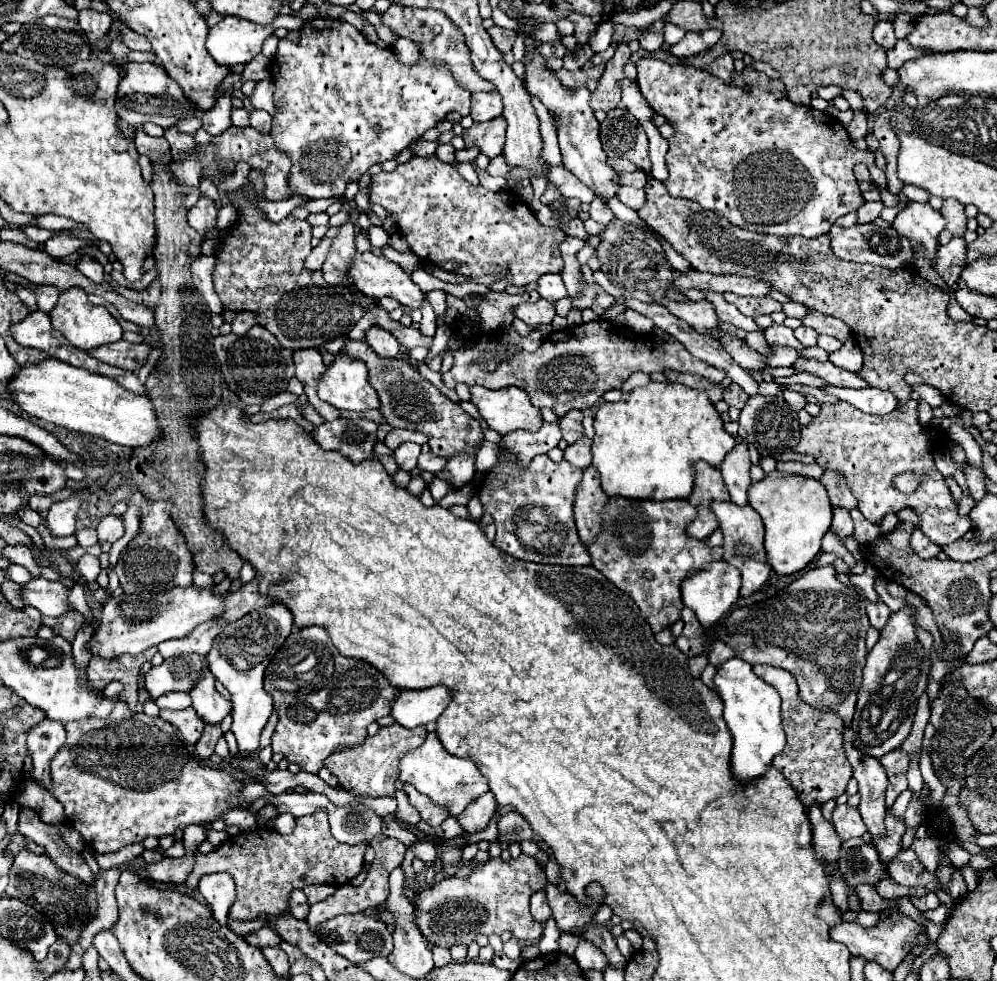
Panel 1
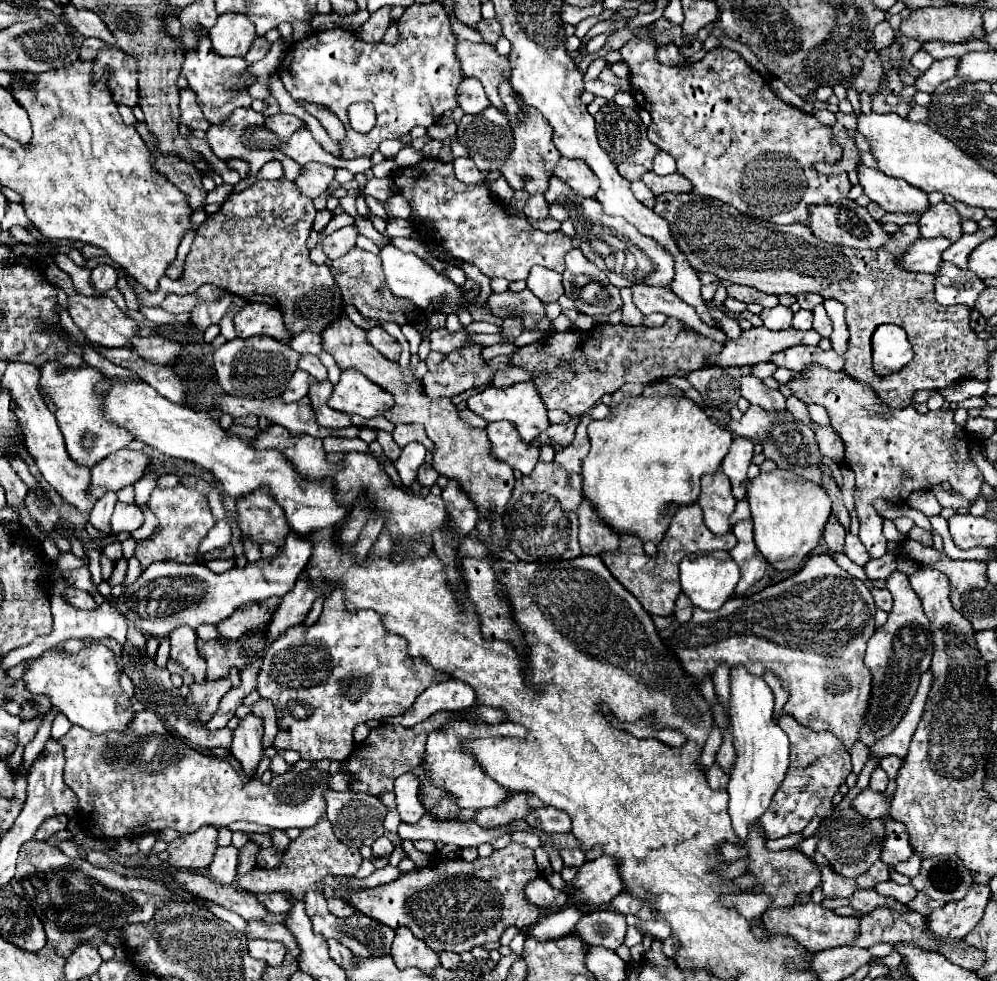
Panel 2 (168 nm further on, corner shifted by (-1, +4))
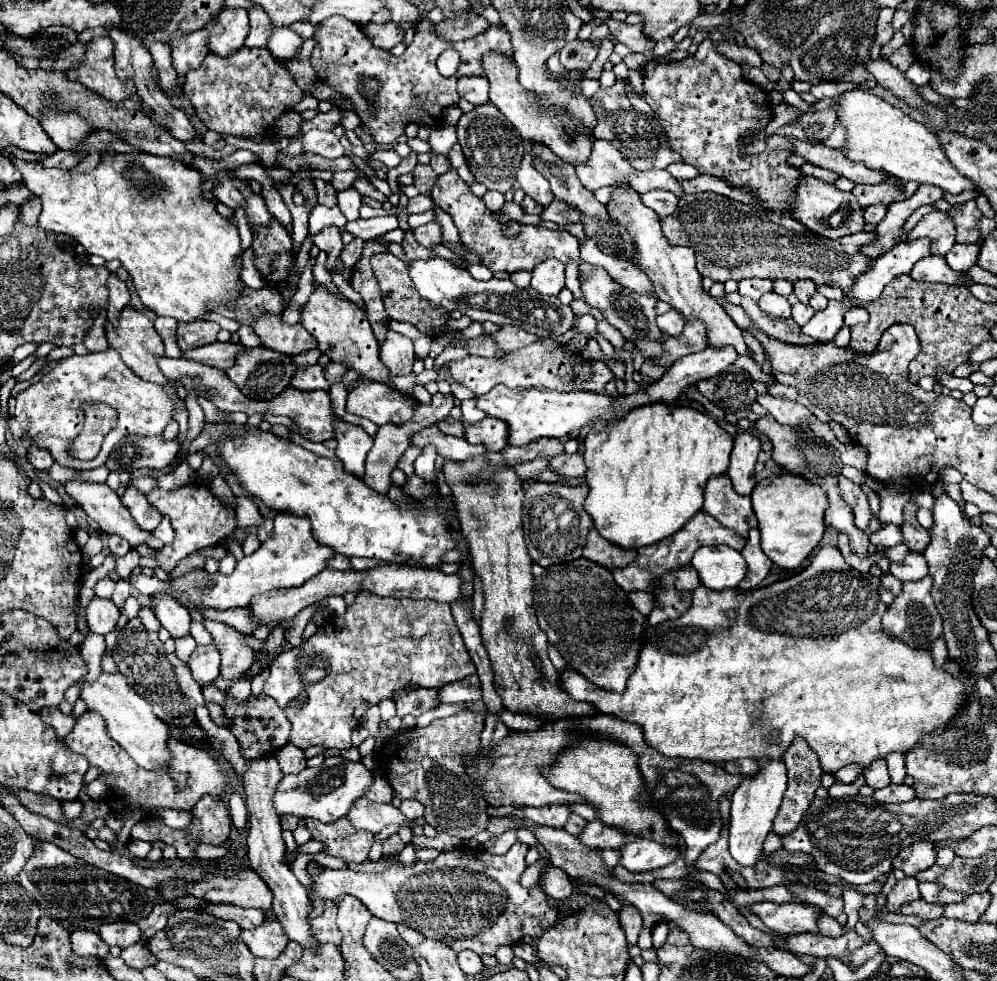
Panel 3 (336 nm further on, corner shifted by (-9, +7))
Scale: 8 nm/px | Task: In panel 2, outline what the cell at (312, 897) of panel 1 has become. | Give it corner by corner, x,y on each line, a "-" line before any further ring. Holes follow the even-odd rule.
317,885
309,887
309,893
305,895
305,911
313,923
313,931
323,935
325,939
337,939
341,941
347,949
351,949
353,953
361,955
361,957
381,957
381,951
389,951
391,949
391,943
393,943
393,937
395,937
395,931
387,925
381,925
377,921
373,921
371,917
363,915
363,913
355,913
353,917
349,919
337,919
333,917
329,911
327,911
327,901
317,889

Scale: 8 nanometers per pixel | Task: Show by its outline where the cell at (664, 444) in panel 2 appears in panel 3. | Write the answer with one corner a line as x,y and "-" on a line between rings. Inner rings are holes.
649,404
629,410
621,422
607,422
601,430
589,430
583,444
587,464
585,480
589,482
585,510
593,518
595,528
603,538
621,548
641,548
675,534
695,512
703,508
703,490
709,476
727,472
733,436
713,418
697,412
695,408

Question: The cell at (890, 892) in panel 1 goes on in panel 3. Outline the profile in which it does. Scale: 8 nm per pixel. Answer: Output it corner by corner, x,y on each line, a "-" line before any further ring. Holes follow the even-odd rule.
905,876
905,878
899,880
899,882
893,886
893,890
889,892
889,896
887,896
887,908
893,912
893,910
897,910
901,904
913,902
913,900
917,900
917,898
921,898
921,896
919,896
919,888
917,888
917,880

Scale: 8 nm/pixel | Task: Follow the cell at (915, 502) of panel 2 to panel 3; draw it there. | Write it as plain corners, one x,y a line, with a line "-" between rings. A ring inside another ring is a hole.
909,500
903,509
905,524
901,526
901,534
903,534
903,540
907,542
909,550
923,552
925,546
929,546
929,530
923,528
917,522
917,516
915,514
917,514
917,506
915,506
915,502

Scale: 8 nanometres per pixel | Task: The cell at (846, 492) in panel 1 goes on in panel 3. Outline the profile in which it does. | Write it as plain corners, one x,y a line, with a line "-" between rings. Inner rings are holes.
847,478
839,480
839,490
841,490
843,500
853,508
855,526
861,528
861,530
865,530
869,526
869,518
871,518
871,510
869,510
869,502
867,502
865,492
861,490
861,486
853,484

